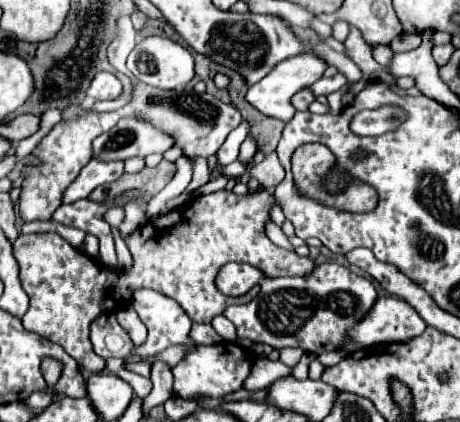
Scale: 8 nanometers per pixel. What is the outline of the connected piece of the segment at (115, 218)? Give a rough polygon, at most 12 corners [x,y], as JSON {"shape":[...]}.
{"shape":[[111,207],[105,219],[113,229],[123,221],[123,209]]}

